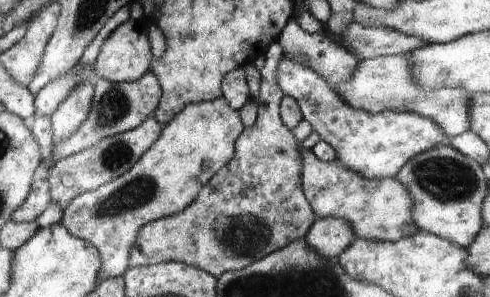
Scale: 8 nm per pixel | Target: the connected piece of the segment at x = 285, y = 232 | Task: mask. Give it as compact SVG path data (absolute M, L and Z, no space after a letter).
M275 42L274 45L271 45L271 48L266 52L265 58L259 63L260 93L255 98L258 106L258 116L253 126L242 130L243 138L239 138L239 146L234 146L235 162L231 162L231 166L227 166L227 170L223 170L223 174L215 174L215 178L211 178L211 182L207 182L207 190L203 190L203 194L198 194L199 202L195 202L195 206L189 205L185 210L179 213L161 217L160 219L148 222L143 228L140 228L138 230L137 240L130 250L129 267L146 267L169 261L177 261L185 265L199 267L209 274L214 275L215 278L218 278L227 271L245 269L247 265L251 265L260 258L282 249L290 242L305 238L306 234L313 228L313 224L317 220L317 215L314 213L314 209L310 205L310 201L306 198L305 191L302 187L302 155L298 147L299 142L295 139L295 136L291 132L292 130L282 121L281 102L285 95L278 83L278 64L284 58L284 50L286 49L284 44L285 43Z

